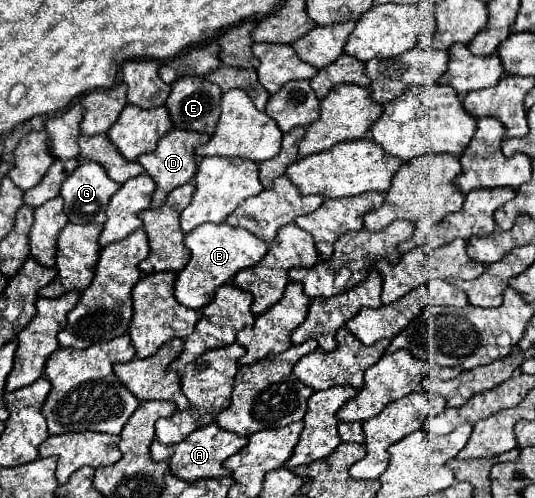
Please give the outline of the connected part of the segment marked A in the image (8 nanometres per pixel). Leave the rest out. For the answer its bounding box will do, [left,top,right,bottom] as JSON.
[150,421,248,481]

